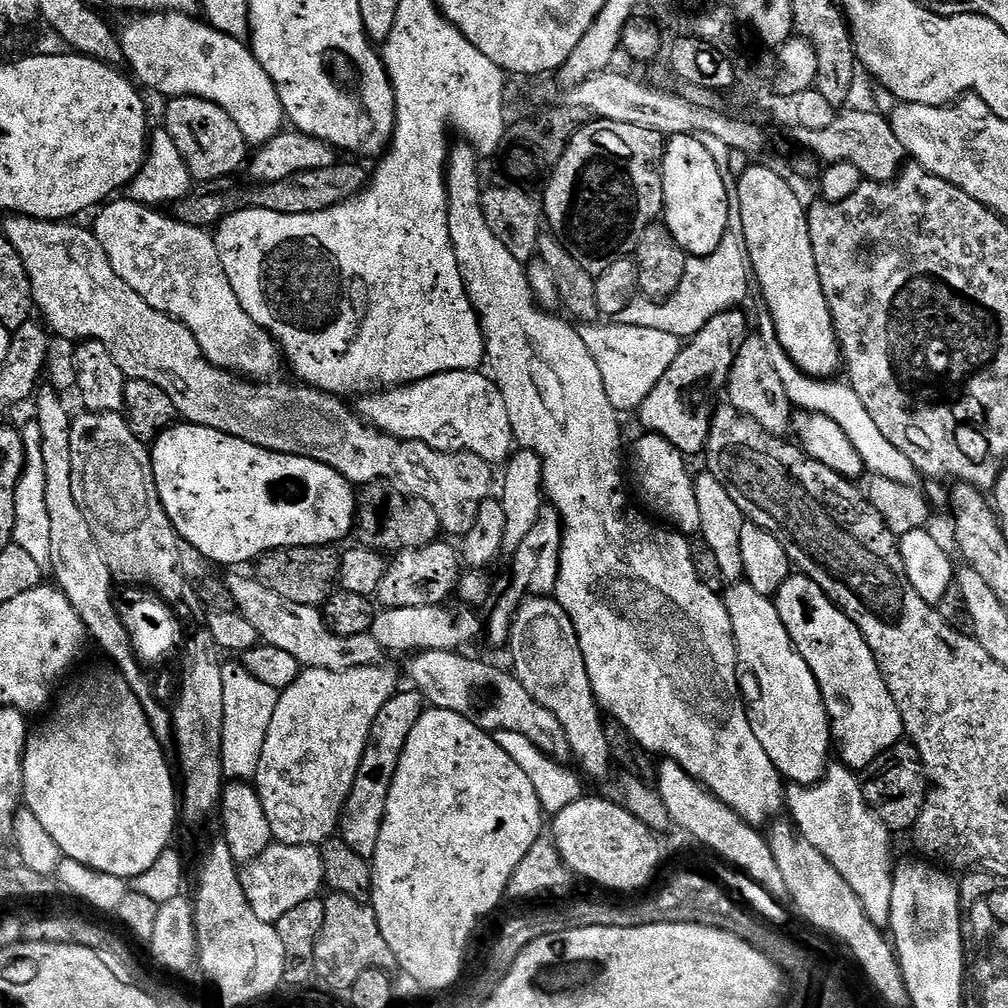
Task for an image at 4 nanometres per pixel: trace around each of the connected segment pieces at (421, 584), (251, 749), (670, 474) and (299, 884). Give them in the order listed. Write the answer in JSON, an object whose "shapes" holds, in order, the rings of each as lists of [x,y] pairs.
{"shapes":[[[[437,538],[433,544],[417,548],[401,548],[388,560],[388,569],[382,578],[378,600],[384,608],[402,606],[430,606],[439,608],[448,595],[460,587],[462,577],[462,556],[456,548],[444,538]]],[[[241,662],[224,664],[222,670],[222,770],[232,782],[248,782],[262,762],[262,746],[266,746],[266,730],[274,718],[274,706],[278,706],[280,692],[250,674]]],[[[644,434],[644,437],[636,444],[636,449],[630,452],[630,480],[636,483],[636,492],[644,499],[643,507],[649,513],[657,512],[659,519],[665,525],[671,526],[675,531],[684,533],[692,538],[700,531],[699,523],[701,515],[698,514],[698,503],[695,497],[694,477],[687,473],[686,456],[676,449],[664,436]]],[[[277,844],[262,850],[258,858],[240,868],[242,890],[246,890],[246,902],[262,922],[275,924],[282,914],[294,910],[301,902],[313,899],[319,888],[325,887],[324,871],[319,847],[311,844]]]]}

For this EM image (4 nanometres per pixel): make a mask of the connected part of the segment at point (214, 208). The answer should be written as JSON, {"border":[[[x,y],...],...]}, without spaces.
{"border":[[[337,162],[318,170],[299,172],[290,178],[282,178],[278,182],[269,184],[259,182],[248,182],[248,185],[235,184],[237,181],[232,178],[218,180],[189,192],[186,198],[182,198],[175,204],[174,216],[183,224],[208,230],[219,225],[224,217],[231,216],[233,212],[239,212],[241,208],[274,210],[278,214],[314,214],[322,210],[330,210],[364,191],[370,179],[369,169],[366,170],[360,165],[363,163],[352,163],[356,164]]]}

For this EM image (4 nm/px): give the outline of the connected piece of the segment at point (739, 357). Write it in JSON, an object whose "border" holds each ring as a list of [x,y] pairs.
{"border":[[[748,334],[740,347],[736,349],[733,366],[726,383],[727,403],[737,408],[742,414],[754,418],[762,430],[775,436],[787,437],[792,427],[794,407],[787,397],[786,389],[782,386],[782,379],[773,365],[766,342],[759,334]]]}

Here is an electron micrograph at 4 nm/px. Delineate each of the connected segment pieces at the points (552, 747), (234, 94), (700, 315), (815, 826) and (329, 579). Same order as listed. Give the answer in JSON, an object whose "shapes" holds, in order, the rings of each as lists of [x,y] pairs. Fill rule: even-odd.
{"shapes":[[[[460,650],[447,652],[417,652],[408,664],[408,676],[412,679],[411,687],[420,692],[425,701],[433,708],[454,710],[454,714],[462,714],[470,722],[474,722],[483,732],[513,732],[522,734],[522,738],[530,738],[538,750],[542,750],[553,760],[567,761],[570,756],[568,739],[554,714],[550,714],[518,682],[511,671],[503,672],[492,664],[483,664],[480,660],[471,660]],[[488,688],[492,693],[487,696]]],[[[145,12],[131,17],[131,21],[124,28],[121,27],[118,34],[125,63],[131,66],[137,76],[135,79],[145,89],[153,88],[154,91],[161,92],[164,98],[197,96],[222,106],[222,110],[226,110],[226,114],[234,118],[238,130],[242,130],[242,138],[246,138],[249,146],[270,142],[286,124],[276,83],[270,78],[270,74],[266,74],[266,70],[262,70],[251,47],[241,37],[227,36],[203,19],[200,21],[195,20],[196,18],[186,12]]],[[[729,232],[721,245],[711,255],[689,257],[678,290],[665,301],[637,301],[614,318],[620,325],[643,326],[667,332],[681,340],[697,335],[704,325],[716,315],[741,305],[749,297],[746,268],[741,261],[737,238]]],[[[832,762],[828,765],[821,780],[816,784],[809,785],[789,785],[785,791],[786,812],[790,817],[791,823],[797,832],[814,850],[818,850],[842,874],[846,880],[846,886],[858,894],[858,902],[866,910],[870,922],[874,922],[880,929],[888,928],[890,918],[890,894],[894,894],[894,882],[892,881],[892,870],[894,859],[892,860],[892,840],[886,825],[878,819],[869,808],[864,789],[857,773],[851,768],[845,768],[843,763]]],[[[298,546],[297,548],[276,548],[273,552],[265,552],[255,561],[255,579],[260,580],[274,594],[282,594],[282,598],[290,598],[290,602],[302,602],[313,606],[323,605],[324,601],[337,591],[340,582],[341,553],[332,546]]]]}

